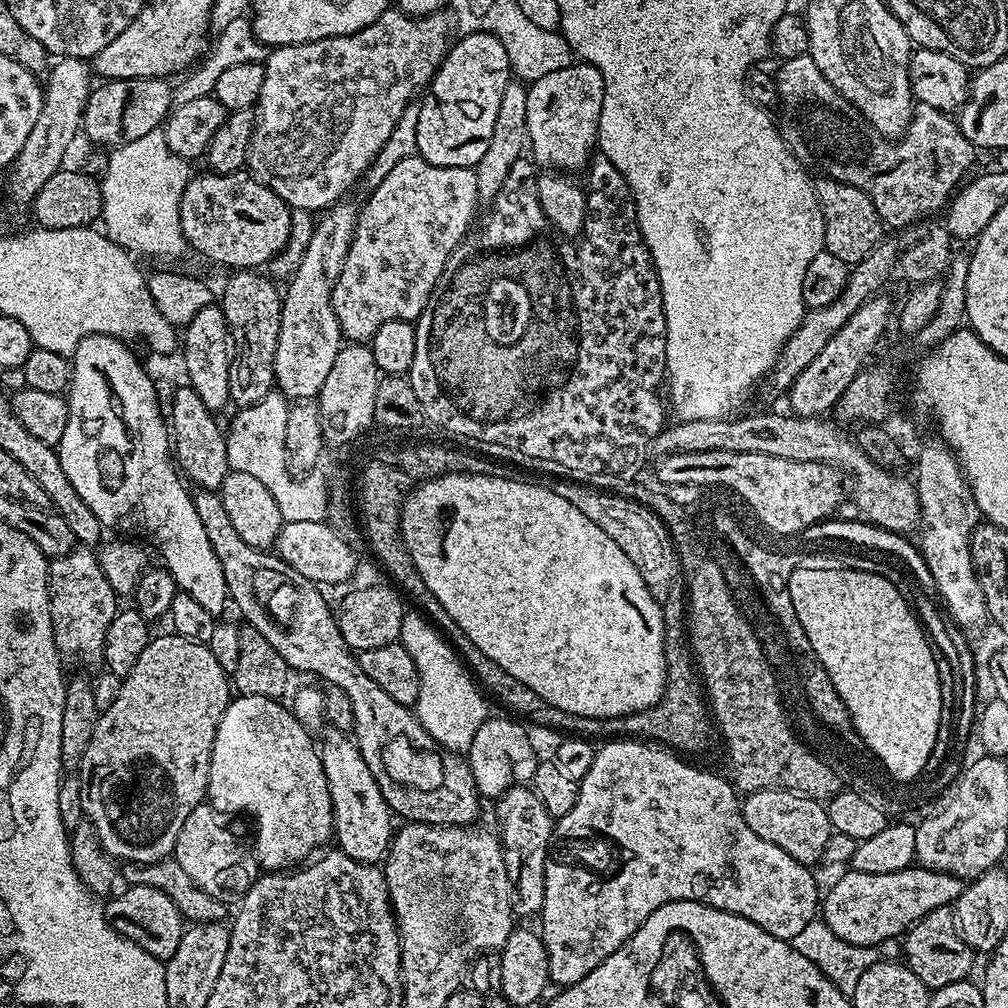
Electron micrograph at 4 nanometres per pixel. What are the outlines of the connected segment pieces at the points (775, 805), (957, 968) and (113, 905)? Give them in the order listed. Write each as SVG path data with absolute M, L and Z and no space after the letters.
M770 788L747 793L742 807L746 826L750 826L758 838L766 838L766 842L774 842L774 846L786 850L799 864L812 866L823 857L833 831L827 807L821 801L782 788Z
M938 906L938 910L930 910L930 914L926 914L920 921L912 925L902 937L903 963L907 964L909 970L914 974L918 974L918 978L922 978L922 982L930 990L950 986L950 982L969 979L973 975L971 973L972 959L974 959L973 950L958 934L956 914L949 906Z
M134 884L125 887L124 892L113 895L105 903L105 916L111 922L112 928L118 930L136 945L141 946L154 958L161 962L174 956L186 927L186 921L181 912L162 890L150 886Z

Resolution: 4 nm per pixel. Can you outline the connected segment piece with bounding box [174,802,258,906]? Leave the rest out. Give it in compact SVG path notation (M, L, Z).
M205 802L194 806L192 815L186 818L186 822L182 822L182 830L178 830L174 859L178 866L182 866L182 870L186 870L186 874L190 874L190 879L194 881L194 886L198 886L198 890L206 890L206 894L210 894L210 898L218 898L218 902L229 906L235 905L256 881L256 857L249 849L247 852L226 829L219 828L211 820L211 803Z

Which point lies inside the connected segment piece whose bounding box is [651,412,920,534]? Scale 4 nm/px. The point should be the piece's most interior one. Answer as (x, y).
(886, 499)

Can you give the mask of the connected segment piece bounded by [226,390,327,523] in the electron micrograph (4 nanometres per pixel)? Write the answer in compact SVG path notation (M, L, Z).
M279 390L268 392L261 402L239 409L226 430L227 462L231 471L253 475L269 490L285 523L324 520L327 510L327 473L321 469L295 476L286 462L286 423L290 407Z

